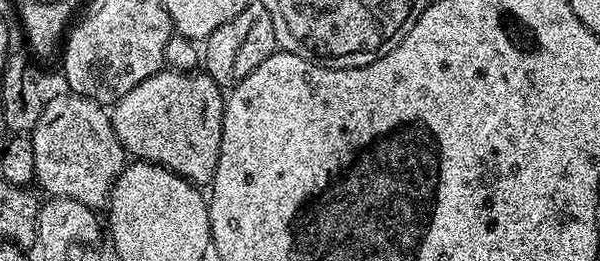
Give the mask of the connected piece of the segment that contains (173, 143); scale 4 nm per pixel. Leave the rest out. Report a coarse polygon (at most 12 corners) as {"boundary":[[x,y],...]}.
{"boundary":[[162,68],[111,107],[133,159],[208,184],[225,91]]}

